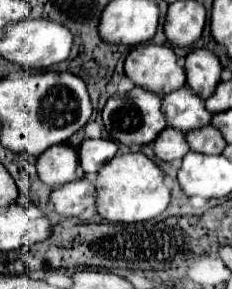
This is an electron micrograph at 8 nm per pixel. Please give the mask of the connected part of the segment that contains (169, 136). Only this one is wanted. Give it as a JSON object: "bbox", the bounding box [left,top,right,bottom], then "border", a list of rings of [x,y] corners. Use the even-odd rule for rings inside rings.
{"bbox":[153,127,189,161],"border":[[[165,127],[163,133],[159,133],[159,137],[153,141],[153,153],[161,161],[183,159],[183,155],[187,151],[189,151],[189,145],[187,145],[183,133],[173,127]]]}

